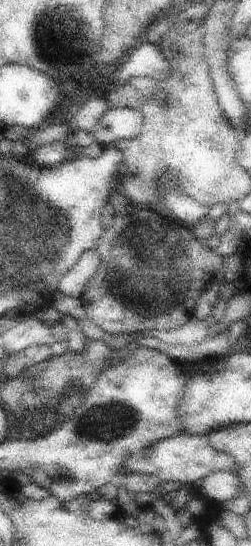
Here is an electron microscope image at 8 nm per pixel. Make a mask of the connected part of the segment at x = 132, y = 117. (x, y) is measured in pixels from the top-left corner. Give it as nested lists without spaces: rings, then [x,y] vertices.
[[[106,108],[100,122],[92,128],[92,136],[100,146],[108,146],[114,140],[136,138],[142,128],[142,116],[138,110]]]

